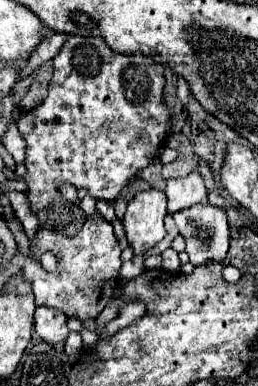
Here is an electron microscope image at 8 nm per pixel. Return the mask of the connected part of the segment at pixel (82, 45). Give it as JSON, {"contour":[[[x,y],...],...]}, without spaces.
{"contour":[[[67,37],[67,43],[53,59],[49,95],[43,105],[23,113],[17,121],[19,133],[27,143],[25,181],[29,185],[27,197],[33,211],[43,209],[59,193],[63,181],[85,189],[95,199],[115,201],[121,187],[159,155],[159,147],[169,133],[169,111],[161,95],[165,85],[163,71],[165,67],[161,63],[155,63],[143,53],[115,53],[101,37]]]}

